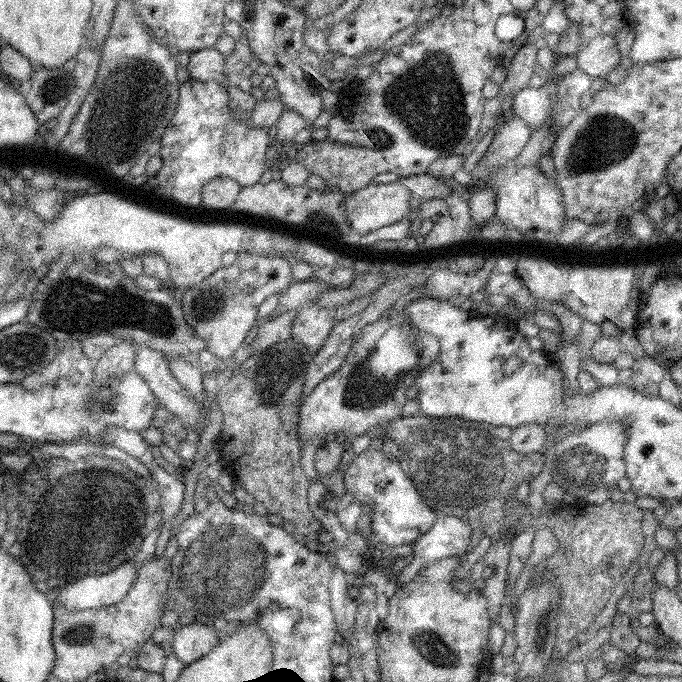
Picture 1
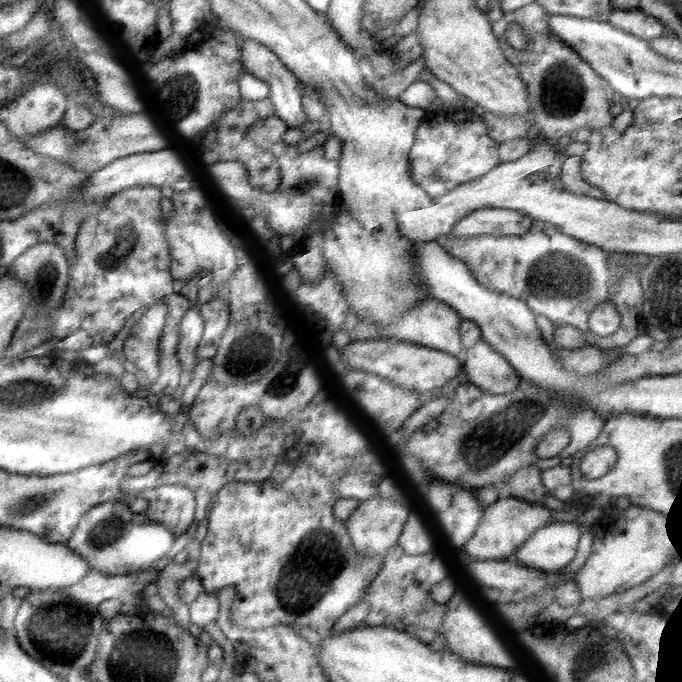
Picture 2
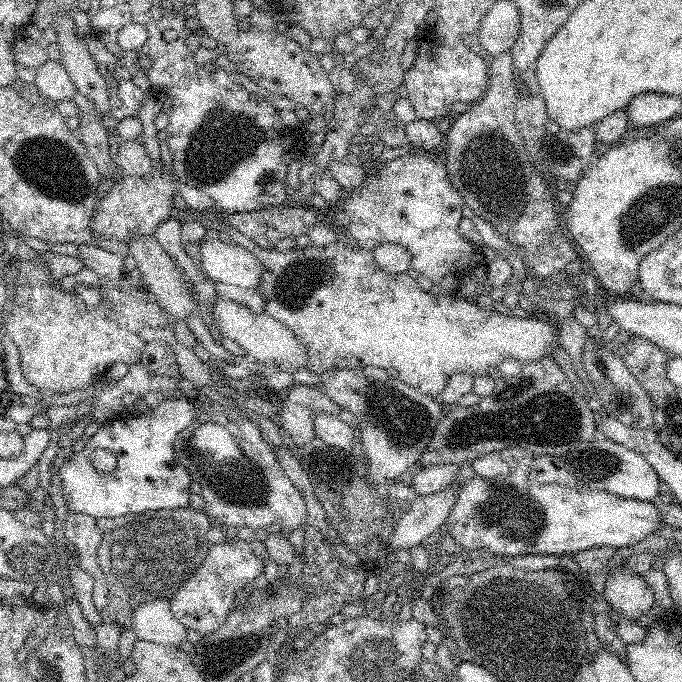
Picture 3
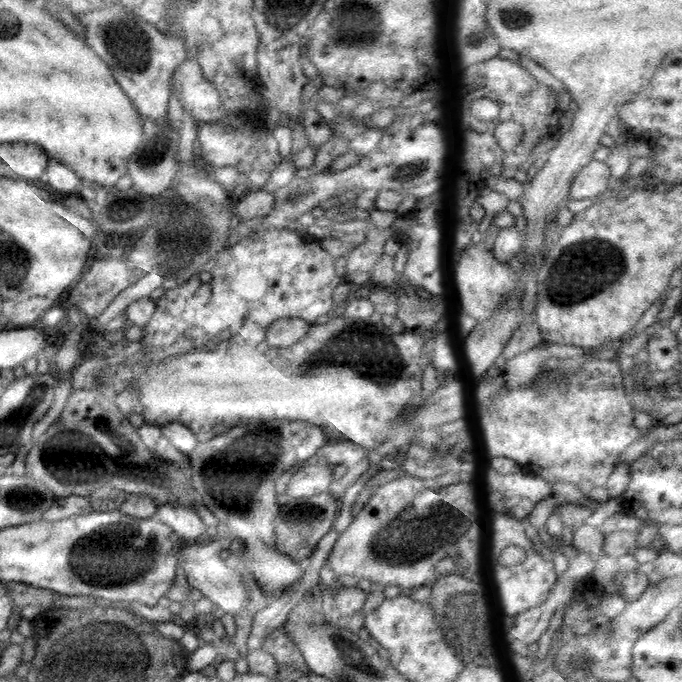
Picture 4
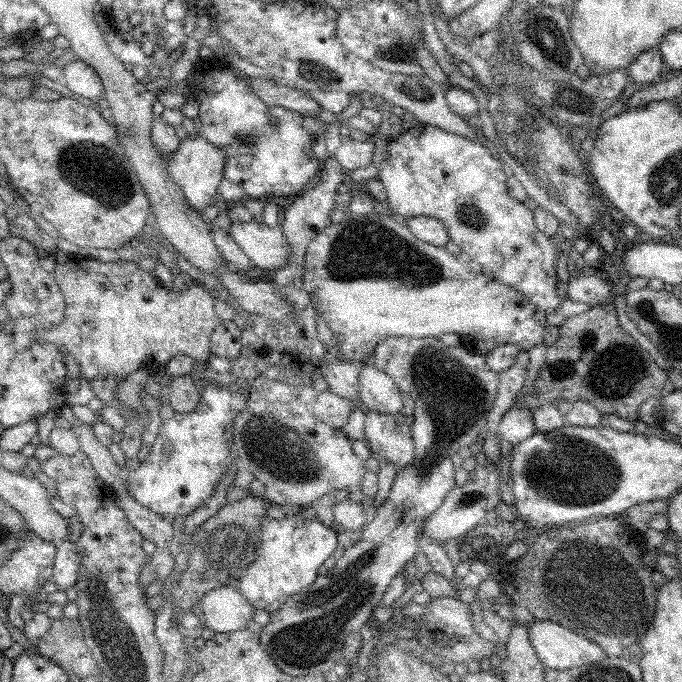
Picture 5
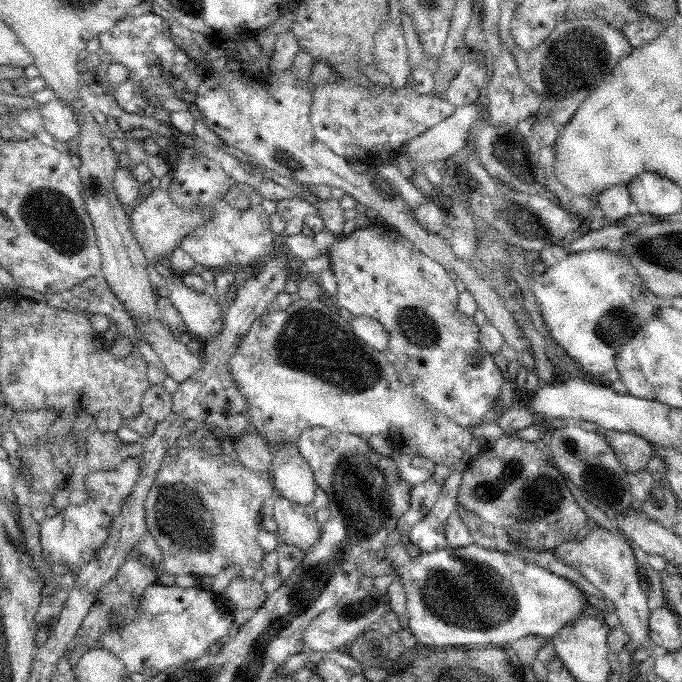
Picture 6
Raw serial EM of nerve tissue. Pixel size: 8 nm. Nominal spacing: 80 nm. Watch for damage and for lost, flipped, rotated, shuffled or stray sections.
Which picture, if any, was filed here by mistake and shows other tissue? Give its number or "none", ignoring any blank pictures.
2

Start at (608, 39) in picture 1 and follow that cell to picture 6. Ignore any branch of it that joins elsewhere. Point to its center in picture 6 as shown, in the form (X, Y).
(60, 122)

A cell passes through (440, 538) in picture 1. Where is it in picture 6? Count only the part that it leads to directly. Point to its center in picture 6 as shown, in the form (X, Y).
(99, 671)

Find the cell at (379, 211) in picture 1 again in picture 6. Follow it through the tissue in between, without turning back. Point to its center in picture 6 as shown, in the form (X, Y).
(203, 315)

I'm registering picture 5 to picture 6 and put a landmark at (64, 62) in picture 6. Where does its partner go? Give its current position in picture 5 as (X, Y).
(80, 16)

